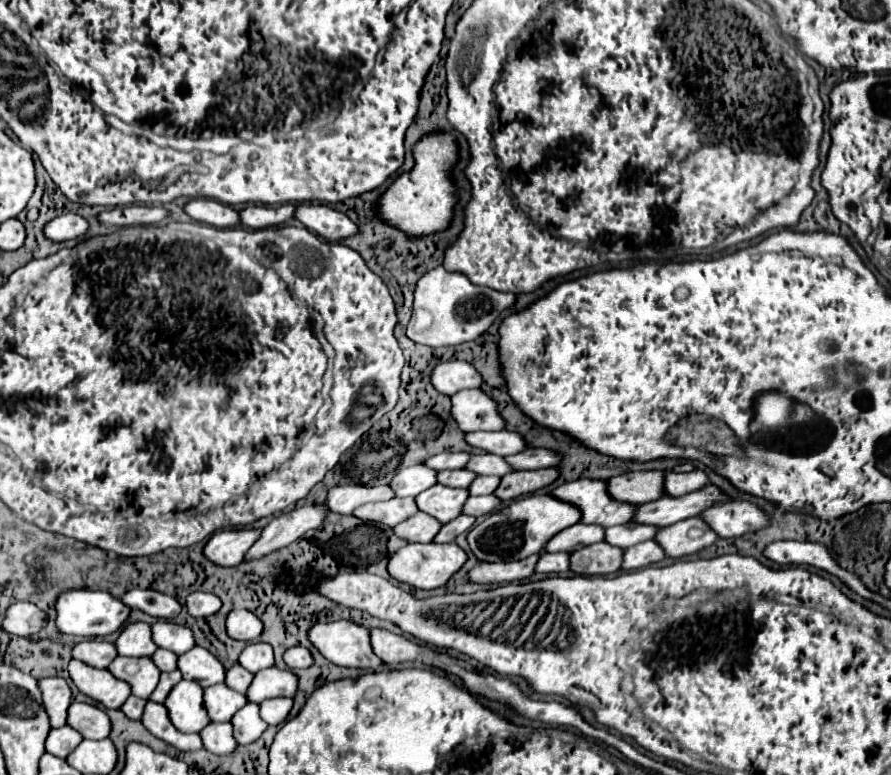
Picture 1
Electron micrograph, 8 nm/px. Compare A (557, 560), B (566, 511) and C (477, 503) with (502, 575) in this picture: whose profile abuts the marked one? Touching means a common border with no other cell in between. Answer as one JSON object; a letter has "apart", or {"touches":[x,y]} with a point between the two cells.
{"A":{"touches":[537,561]},"B":{"touches":[510,560]},"C":"apart"}

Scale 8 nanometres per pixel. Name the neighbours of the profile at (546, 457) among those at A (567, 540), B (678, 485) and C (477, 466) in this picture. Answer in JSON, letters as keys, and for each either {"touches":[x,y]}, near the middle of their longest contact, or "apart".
{"A":"apart","B":"apart","C":{"touches":[508,464]}}

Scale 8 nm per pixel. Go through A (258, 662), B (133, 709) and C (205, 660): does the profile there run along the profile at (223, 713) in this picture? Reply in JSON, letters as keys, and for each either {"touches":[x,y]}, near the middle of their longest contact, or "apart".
{"A":"apart","B":"apart","C":{"touches":[214,684]}}

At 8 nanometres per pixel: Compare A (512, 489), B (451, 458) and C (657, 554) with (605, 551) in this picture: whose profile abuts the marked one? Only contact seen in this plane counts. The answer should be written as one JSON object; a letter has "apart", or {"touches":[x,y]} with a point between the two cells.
{"A":"apart","B":"apart","C":{"touches":[622,558]}}

